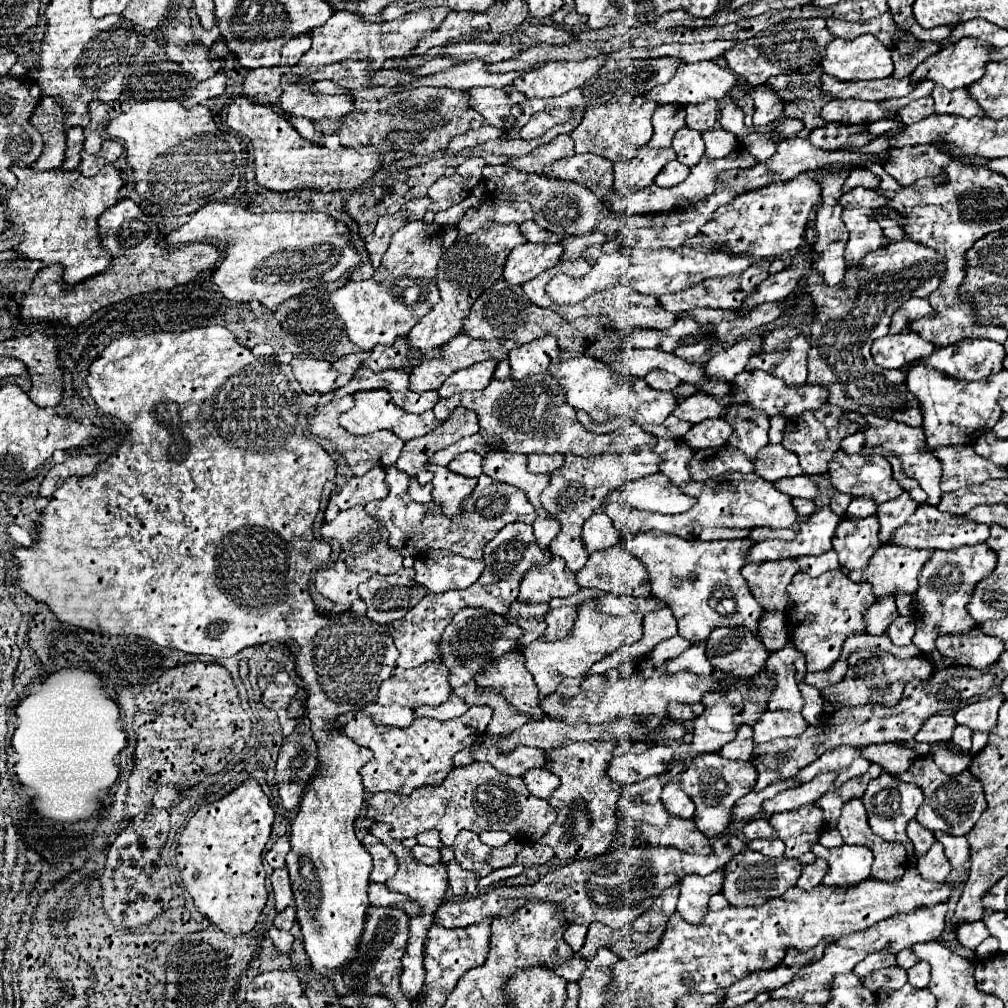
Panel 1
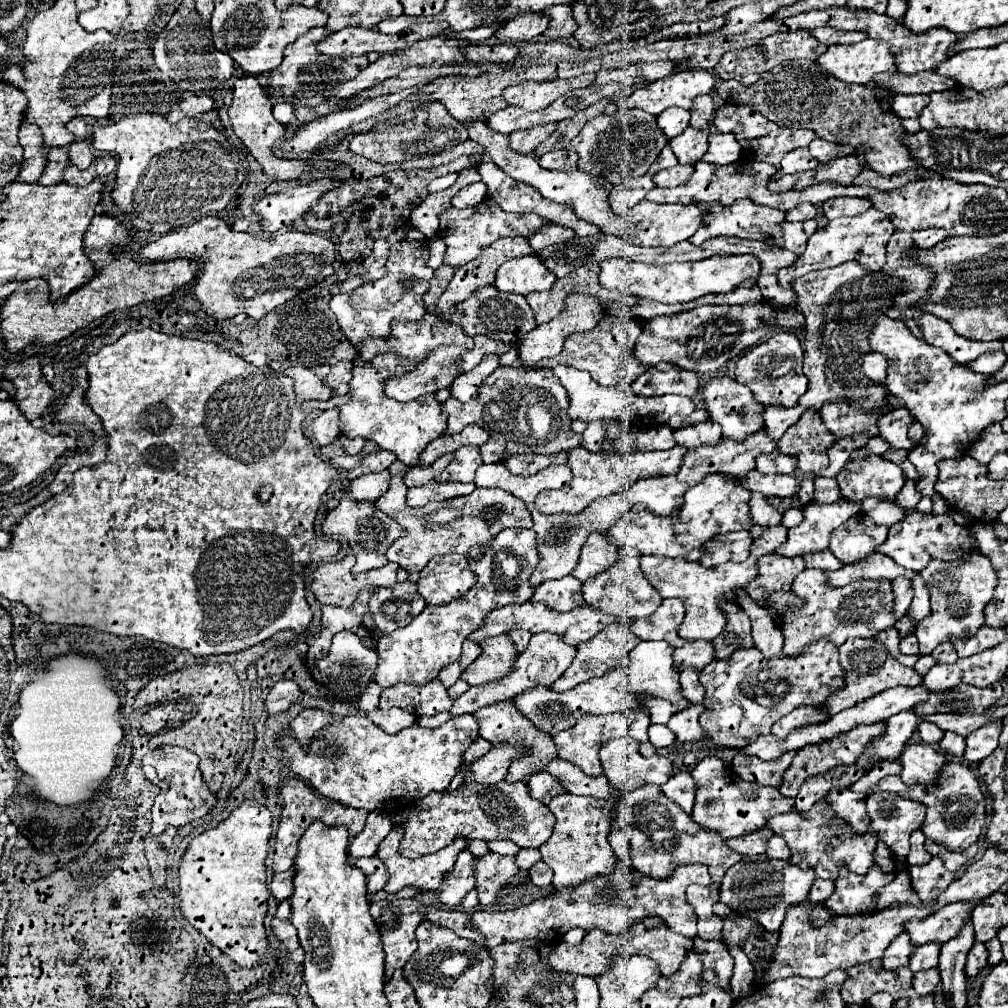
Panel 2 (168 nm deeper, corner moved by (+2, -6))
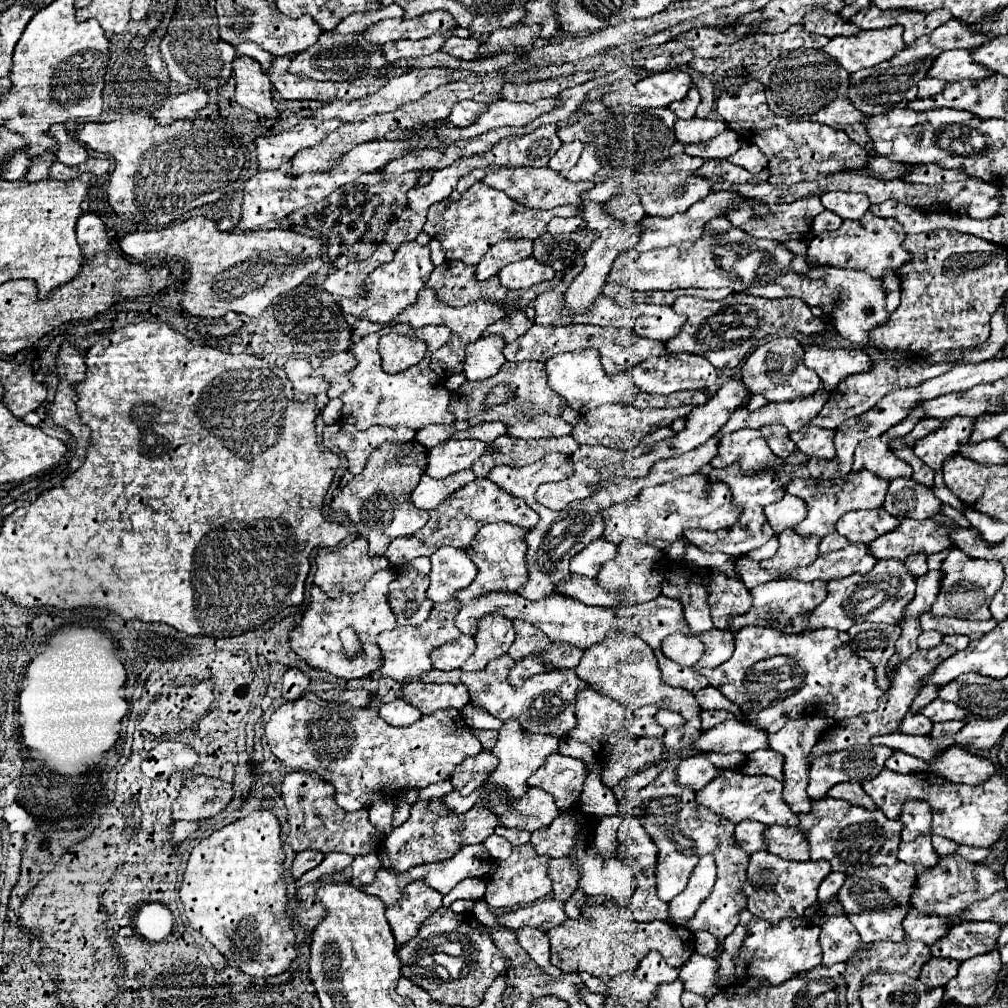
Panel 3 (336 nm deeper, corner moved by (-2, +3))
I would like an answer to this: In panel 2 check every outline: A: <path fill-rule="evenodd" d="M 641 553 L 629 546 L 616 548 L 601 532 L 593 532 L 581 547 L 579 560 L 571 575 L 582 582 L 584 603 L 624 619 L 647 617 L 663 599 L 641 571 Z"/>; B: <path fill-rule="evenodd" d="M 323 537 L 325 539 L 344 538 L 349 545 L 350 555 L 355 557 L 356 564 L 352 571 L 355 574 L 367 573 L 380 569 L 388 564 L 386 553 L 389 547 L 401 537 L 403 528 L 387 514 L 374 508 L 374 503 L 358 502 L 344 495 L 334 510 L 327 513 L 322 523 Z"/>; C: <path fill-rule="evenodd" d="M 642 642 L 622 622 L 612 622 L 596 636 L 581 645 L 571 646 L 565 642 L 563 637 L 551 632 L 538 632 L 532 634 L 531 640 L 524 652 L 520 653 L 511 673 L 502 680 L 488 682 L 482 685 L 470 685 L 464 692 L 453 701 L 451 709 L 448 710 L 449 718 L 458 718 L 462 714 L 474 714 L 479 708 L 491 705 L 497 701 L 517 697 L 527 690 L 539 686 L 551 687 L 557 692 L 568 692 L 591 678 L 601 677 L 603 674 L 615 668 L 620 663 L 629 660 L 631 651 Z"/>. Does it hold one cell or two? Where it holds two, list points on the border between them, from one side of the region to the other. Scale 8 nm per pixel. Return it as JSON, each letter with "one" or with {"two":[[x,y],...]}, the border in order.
{"A":{"two":[[618,548],[617,556],[610,566],[588,577],[582,583]]},"B":"one","C":{"two":[[576,647],[571,663],[551,686]]}}

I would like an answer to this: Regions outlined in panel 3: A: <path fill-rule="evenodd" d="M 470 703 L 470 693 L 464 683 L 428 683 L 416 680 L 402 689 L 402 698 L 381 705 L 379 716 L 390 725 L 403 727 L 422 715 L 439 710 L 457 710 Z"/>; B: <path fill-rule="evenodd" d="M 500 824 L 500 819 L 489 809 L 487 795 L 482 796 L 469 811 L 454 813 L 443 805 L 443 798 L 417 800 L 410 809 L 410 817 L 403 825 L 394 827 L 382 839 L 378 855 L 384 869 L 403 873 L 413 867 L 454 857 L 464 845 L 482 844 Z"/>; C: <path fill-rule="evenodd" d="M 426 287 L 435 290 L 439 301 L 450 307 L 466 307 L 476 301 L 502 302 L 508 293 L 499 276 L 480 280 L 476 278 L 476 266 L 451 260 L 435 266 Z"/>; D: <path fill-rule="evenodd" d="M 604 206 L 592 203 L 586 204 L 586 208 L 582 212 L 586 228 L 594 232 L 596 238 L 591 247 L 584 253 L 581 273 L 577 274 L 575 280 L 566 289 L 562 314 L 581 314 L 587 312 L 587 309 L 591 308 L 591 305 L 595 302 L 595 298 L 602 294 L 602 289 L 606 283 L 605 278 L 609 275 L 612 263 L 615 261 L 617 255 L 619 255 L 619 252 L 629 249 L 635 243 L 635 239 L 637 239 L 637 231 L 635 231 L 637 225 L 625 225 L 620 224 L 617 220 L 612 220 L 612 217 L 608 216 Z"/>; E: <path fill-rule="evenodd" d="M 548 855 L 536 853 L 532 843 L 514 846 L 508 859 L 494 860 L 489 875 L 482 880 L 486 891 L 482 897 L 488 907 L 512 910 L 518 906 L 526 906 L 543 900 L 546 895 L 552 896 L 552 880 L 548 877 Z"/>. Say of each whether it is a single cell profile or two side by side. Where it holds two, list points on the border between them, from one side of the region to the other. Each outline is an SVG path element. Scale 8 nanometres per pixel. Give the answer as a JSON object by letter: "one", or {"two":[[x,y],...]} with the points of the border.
{"A":{"two":[[401,698],[410,702],[422,714]]},"B":"one","C":"one","D":"one","E":"one"}

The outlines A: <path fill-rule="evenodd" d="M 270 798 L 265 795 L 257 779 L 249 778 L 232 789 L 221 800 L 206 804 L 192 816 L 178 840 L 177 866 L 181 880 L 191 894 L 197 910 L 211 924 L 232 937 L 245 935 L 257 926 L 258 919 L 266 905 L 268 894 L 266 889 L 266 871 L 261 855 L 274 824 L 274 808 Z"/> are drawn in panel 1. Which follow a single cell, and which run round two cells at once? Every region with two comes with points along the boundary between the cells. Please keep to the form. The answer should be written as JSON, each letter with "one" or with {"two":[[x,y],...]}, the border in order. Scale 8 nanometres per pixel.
{"A":"one"}

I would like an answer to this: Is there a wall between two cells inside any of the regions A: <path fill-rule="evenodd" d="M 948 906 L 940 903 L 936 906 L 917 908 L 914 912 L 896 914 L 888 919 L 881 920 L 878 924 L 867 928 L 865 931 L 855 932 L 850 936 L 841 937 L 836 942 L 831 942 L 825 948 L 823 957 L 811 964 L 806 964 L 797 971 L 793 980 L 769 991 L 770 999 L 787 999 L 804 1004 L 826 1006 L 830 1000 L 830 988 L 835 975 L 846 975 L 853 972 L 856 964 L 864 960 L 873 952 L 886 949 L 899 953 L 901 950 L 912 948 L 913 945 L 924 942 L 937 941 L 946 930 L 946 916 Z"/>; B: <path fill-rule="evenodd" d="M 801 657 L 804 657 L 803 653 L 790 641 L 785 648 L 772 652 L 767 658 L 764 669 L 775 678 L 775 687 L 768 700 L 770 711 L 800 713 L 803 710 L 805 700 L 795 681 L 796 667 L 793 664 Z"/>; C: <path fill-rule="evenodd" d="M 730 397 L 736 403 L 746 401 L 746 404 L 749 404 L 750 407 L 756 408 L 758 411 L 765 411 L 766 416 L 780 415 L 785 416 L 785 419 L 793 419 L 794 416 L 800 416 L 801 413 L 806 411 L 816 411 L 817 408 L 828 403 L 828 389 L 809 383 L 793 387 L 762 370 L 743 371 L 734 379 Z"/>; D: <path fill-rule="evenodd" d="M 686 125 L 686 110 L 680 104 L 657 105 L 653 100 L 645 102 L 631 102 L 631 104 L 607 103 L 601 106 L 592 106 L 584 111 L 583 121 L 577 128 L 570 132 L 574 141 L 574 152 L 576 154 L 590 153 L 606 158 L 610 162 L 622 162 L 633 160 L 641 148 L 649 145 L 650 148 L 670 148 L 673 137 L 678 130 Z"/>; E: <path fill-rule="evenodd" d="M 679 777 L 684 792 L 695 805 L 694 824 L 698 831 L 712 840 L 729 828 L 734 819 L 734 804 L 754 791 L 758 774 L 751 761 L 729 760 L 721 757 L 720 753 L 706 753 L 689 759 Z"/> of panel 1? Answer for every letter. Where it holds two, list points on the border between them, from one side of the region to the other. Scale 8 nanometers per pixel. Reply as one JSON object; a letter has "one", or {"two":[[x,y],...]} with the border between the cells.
{"A":"one","B":"one","C":"one","D":{"two":[[658,105],[651,116],[653,132],[648,144]]},"E":"one"}

